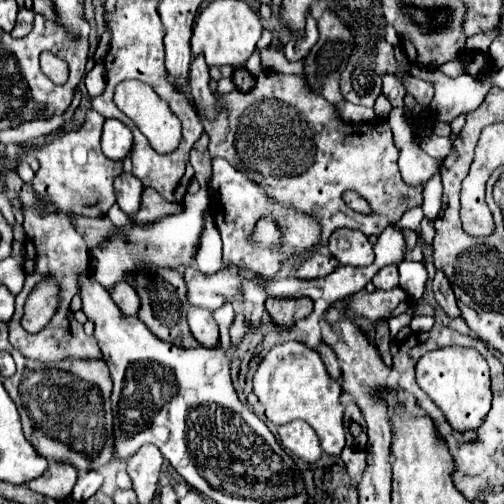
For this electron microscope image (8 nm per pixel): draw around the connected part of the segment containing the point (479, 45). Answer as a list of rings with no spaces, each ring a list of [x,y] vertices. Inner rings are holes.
[[[498,26],[498,28],[494,28],[494,30],[488,30],[488,32],[484,32],[484,34],[476,34],[476,36],[472,36],[472,38],[468,38],[468,40],[466,40],[466,48],[488,52],[488,46],[490,46],[490,44],[492,44],[492,40],[494,40],[496,36],[500,36],[500,34],[502,34],[500,26]]]

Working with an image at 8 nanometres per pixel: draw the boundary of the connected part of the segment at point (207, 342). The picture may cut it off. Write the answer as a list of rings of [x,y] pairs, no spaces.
[[[188,308],[188,326],[192,336],[204,346],[212,346],[218,340],[218,324],[206,308]]]

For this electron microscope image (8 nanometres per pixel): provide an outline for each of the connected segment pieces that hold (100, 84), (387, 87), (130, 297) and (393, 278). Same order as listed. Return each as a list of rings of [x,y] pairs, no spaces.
[[[94,64],[94,68],[86,74],[84,78],[84,84],[86,84],[86,90],[92,98],[96,98],[100,92],[104,92],[106,88],[106,80],[104,80],[104,64]]]
[[[392,74],[390,76],[384,76],[384,88],[382,88],[382,92],[390,100],[392,106],[404,106],[406,88]]]
[[[116,284],[116,288],[112,288],[110,292],[112,300],[118,304],[118,308],[128,314],[128,316],[138,316],[140,310],[140,298],[136,294],[136,290],[130,284]]]
[[[384,266],[378,270],[378,274],[372,278],[372,284],[378,290],[388,290],[392,286],[398,286],[398,268],[396,266]]]

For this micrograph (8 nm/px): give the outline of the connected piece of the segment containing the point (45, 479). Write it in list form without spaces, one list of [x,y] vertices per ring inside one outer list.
[[[52,462],[48,472],[44,472],[44,476],[32,480],[32,484],[28,484],[28,488],[32,492],[66,492],[66,496],[70,496],[74,484],[76,484],[76,470],[70,464],[60,464],[60,462]]]

